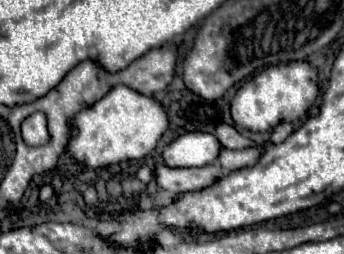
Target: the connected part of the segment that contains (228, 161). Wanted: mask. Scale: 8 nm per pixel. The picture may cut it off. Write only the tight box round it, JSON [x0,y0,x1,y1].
[218,146,262,172]

